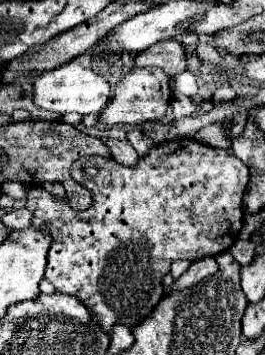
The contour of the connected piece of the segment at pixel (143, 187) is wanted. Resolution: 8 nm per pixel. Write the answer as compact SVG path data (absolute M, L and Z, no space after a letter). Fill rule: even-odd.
M193 138L157 144L135 166L123 166L113 158L87 156L73 164L71 176L93 196L93 204L87 210L73 210L67 200L57 198L43 188L29 190L25 206L33 212L31 226L51 234L45 280L49 280L57 292L81 298L105 332L111 332L115 324L133 328L153 310L153 306L157 306L163 298L161 278L169 274L171 262L181 258L195 262L217 256L233 246L243 226L241 198L249 182L249 168L231 150L213 148ZM87 162L99 168L97 176L85 176L83 164Z

